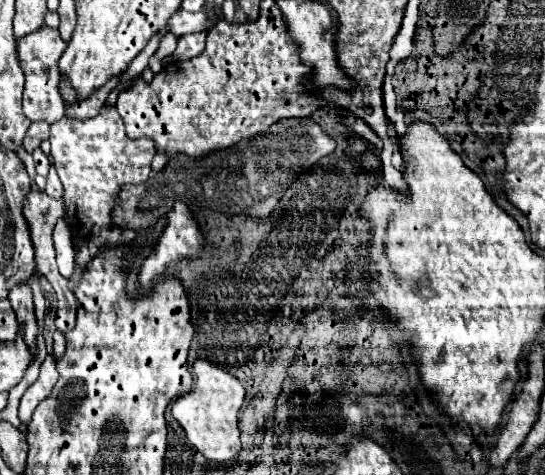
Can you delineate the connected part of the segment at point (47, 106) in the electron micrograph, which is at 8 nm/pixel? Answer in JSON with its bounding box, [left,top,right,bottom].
[18,26,66,124]

